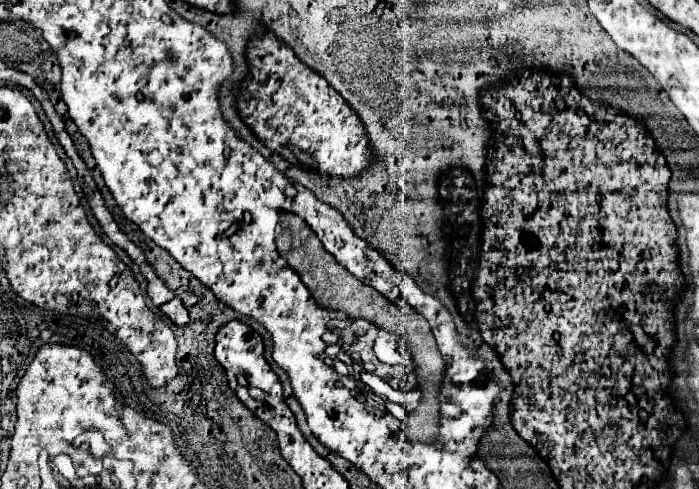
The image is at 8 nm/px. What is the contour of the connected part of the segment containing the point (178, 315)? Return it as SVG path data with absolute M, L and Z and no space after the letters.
M172 299L168 305L164 303L164 305L160 307L160 311L162 311L172 323L176 323L176 325L186 325L186 323L188 323L188 311L186 311L186 307L182 305L180 299Z

